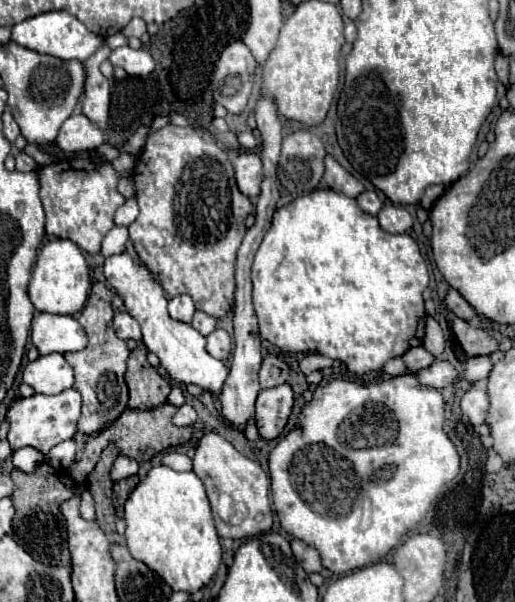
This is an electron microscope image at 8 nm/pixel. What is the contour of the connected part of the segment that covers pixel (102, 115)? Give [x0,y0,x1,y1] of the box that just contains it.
[83,44,111,131]

